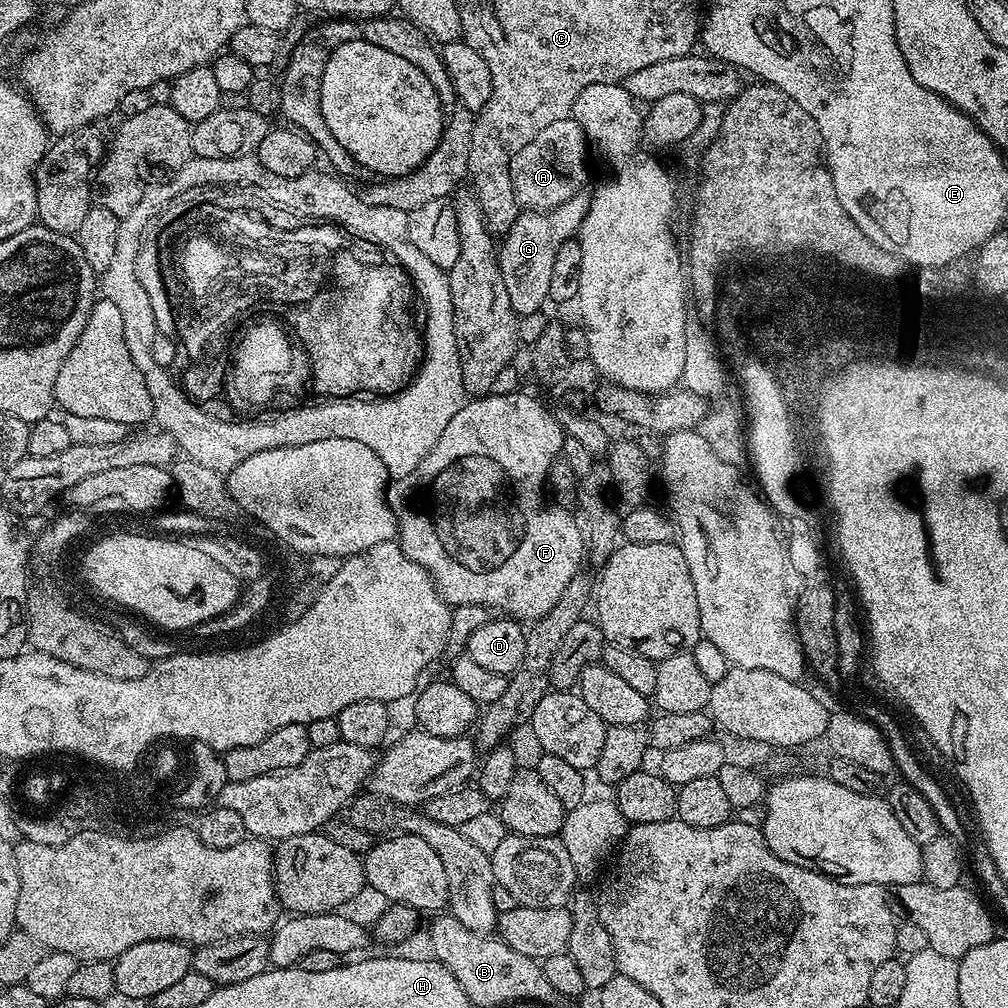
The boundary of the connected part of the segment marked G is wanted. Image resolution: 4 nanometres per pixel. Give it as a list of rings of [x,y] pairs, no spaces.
[[[577,194],[571,196],[566,202],[554,206],[548,212],[521,211],[514,226],[510,226],[510,230],[503,233],[502,243],[498,248],[502,282],[506,285],[506,295],[510,297],[510,306],[516,311],[517,317],[541,311],[545,307],[543,304],[549,303],[550,274],[554,267],[554,254],[558,254],[558,246],[562,246],[562,242],[573,239],[579,233],[582,222],[586,218],[588,202],[589,197],[587,195]]]

